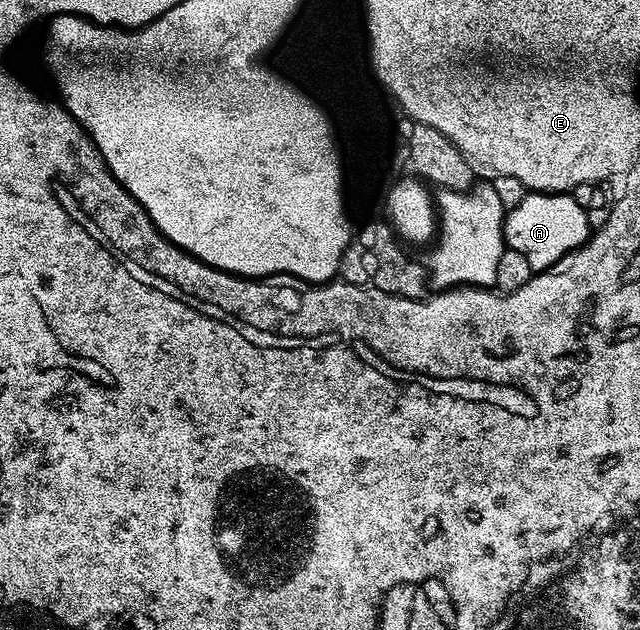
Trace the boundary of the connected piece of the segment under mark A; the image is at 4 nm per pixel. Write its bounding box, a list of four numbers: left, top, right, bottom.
[503,193,591,271]

